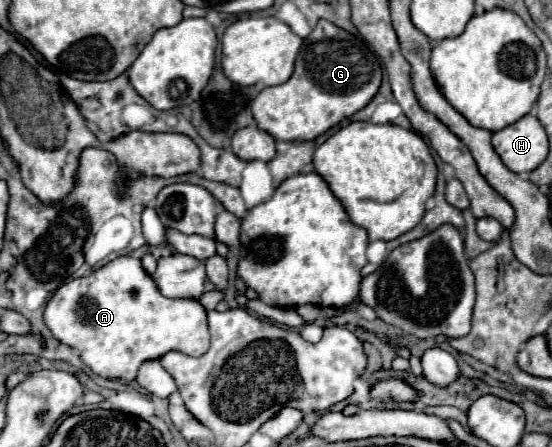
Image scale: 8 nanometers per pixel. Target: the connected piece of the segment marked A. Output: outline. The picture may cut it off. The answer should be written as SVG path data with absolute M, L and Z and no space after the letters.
M118 256L102 268L94 270L88 276L70 280L62 284L44 310L44 322L54 334L54 338L66 346L72 346L80 352L82 362L98 376L110 380L132 382L138 374L138 368L146 360L158 360L164 354L178 350L188 356L202 356L210 348L210 334L206 322L206 310L198 300L190 298L166 298L160 294L152 276L142 268L140 260L132 256Z

